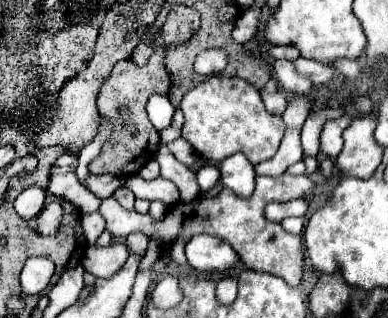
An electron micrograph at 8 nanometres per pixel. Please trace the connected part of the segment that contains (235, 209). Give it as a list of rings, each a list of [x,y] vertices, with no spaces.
[[[282,174],[278,178],[268,178],[268,176],[258,176],[256,178],[256,190],[250,198],[238,198],[236,194],[232,194],[230,190],[220,190],[216,196],[198,196],[192,202],[176,202],[174,206],[170,206],[164,216],[160,220],[154,220],[150,214],[138,214],[134,210],[124,210],[112,196],[102,198],[100,204],[100,214],[106,218],[106,230],[116,236],[116,238],[126,238],[132,232],[140,232],[146,234],[148,238],[158,238],[162,242],[162,248],[172,246],[174,240],[182,240],[188,242],[194,234],[208,233],[222,240],[226,240],[242,258],[242,262],[246,264],[246,268],[256,270],[256,272],[268,272],[274,276],[284,278],[290,286],[298,286],[300,278],[302,278],[302,270],[304,270],[304,252],[301,235],[294,235],[286,232],[281,223],[270,222],[264,216],[264,208],[268,202],[288,202],[294,200],[298,196],[312,196],[312,180],[306,176],[290,176],[290,174]]]

